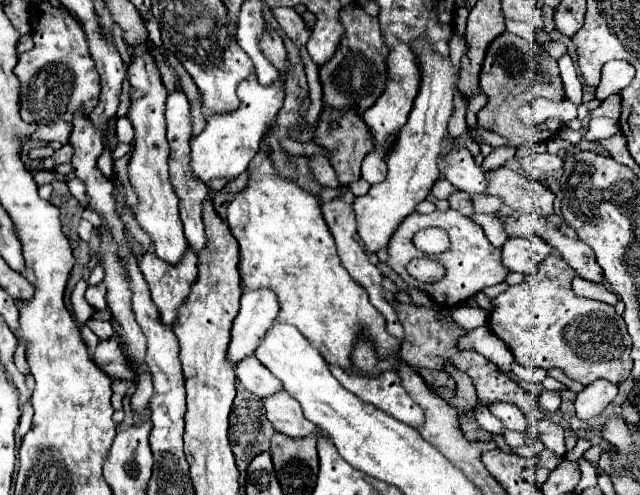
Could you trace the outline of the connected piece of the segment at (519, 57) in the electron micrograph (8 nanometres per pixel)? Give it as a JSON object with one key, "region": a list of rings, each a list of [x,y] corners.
{"region":[[[509,31],[499,35],[489,45],[485,61],[483,61],[481,77],[479,77],[479,87],[489,97],[489,101],[477,113],[477,125],[483,129],[489,129],[489,131],[497,131],[499,135],[505,135],[513,145],[517,143],[517,139],[519,139],[519,145],[523,143],[523,137],[517,135],[517,125],[520,124],[525,130],[530,130],[530,126],[523,125],[519,118],[518,123],[515,121],[515,117],[513,117],[515,107],[519,107],[521,103],[527,103],[535,97],[545,97],[551,101],[565,99],[565,89],[563,89],[563,81],[561,81],[557,63],[553,59],[547,59],[547,53],[539,43],[533,45],[531,41],[525,41],[523,37],[513,35]]]}

